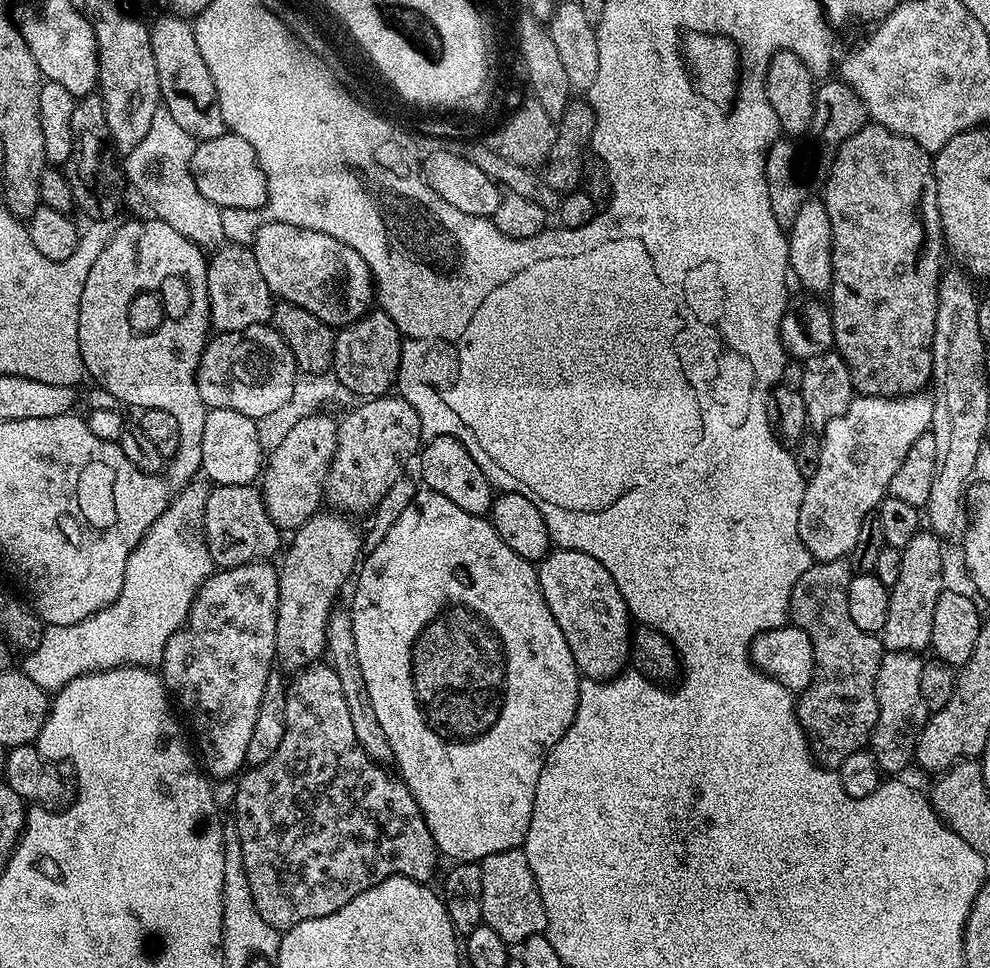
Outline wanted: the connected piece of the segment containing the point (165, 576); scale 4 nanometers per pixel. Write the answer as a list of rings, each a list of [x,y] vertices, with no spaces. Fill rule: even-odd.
[[[207,479],[193,480],[173,499],[168,509],[152,523],[147,534],[141,538],[138,546],[128,556],[124,577],[121,578],[121,590],[115,601],[105,605],[104,608],[99,608],[94,615],[87,616],[74,626],[49,624],[45,627],[38,646],[23,657],[22,670],[26,678],[30,678],[30,682],[36,683],[49,694],[55,694],[74,678],[91,672],[105,672],[111,668],[129,666],[152,668],[159,665],[161,658],[164,657],[166,642],[170,642],[174,633],[187,621],[188,607],[196,597],[196,591],[214,571],[212,556],[208,553],[208,545],[205,544],[202,535],[204,507],[209,491],[210,484]]]

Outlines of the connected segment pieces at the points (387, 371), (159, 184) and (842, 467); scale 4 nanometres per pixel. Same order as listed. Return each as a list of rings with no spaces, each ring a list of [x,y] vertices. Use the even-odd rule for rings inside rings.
[[[369,310],[352,324],[343,325],[336,332],[331,371],[353,397],[389,395],[400,372],[400,331],[394,318],[383,310]]]
[[[161,106],[154,112],[149,131],[142,142],[125,155],[124,172],[130,183],[138,188],[151,212],[168,226],[193,241],[205,251],[212,252],[225,243],[225,231],[222,229],[223,209],[204,198],[194,182],[190,170],[197,141],[171,117],[170,110]]]
[[[927,391],[913,392],[911,396],[862,396],[856,394],[853,395],[850,406],[846,406],[846,410],[838,418],[834,418],[826,425],[822,430],[818,470],[814,470],[814,474],[807,477],[802,494],[802,510],[798,510],[798,534],[802,538],[806,550],[810,550],[813,561],[843,560],[854,550],[854,542],[858,542],[858,530],[862,530],[862,522],[869,519],[880,507],[880,501],[887,493],[890,478],[894,478],[894,474],[898,474],[898,466],[902,466],[902,458],[906,458],[910,446],[914,446],[914,442],[918,442],[920,435],[931,429],[933,414],[932,396]]]

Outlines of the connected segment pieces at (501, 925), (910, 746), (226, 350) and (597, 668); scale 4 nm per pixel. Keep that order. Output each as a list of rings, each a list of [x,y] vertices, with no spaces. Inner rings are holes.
[[[523,847],[502,850],[479,861],[482,870],[482,918],[509,946],[523,945],[531,936],[539,936],[547,929],[548,919],[542,906],[542,894],[526,862]]]
[[[885,651],[876,675],[878,722],[872,731],[870,750],[881,773],[900,774],[907,764],[913,763],[920,731],[928,721],[930,709],[922,698],[922,670],[925,661],[915,652]]]
[[[268,324],[246,326],[246,330],[213,335],[198,362],[196,385],[205,409],[238,410],[257,421],[290,402],[298,369],[290,346],[275,327]]]
[[[561,548],[549,551],[548,555],[539,561],[538,582],[542,586],[546,606],[550,606],[550,614],[554,614],[558,630],[562,630],[570,646],[577,669],[590,680],[610,680],[625,671],[632,651],[634,624],[614,578],[610,578],[610,570],[606,570],[606,566],[598,562],[598,558],[590,558],[590,554]]]

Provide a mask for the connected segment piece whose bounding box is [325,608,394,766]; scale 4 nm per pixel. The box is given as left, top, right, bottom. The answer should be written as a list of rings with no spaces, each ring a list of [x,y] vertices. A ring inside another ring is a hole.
[[[333,609],[328,616],[325,651],[341,683],[342,694],[345,695],[346,706],[349,707],[350,722],[353,723],[354,736],[362,746],[363,752],[381,766],[393,763],[393,750],[382,726],[378,726],[378,717],[375,716],[370,694],[367,693],[366,680],[362,678],[362,668],[358,663],[357,646],[354,642],[352,616],[347,609]]]

